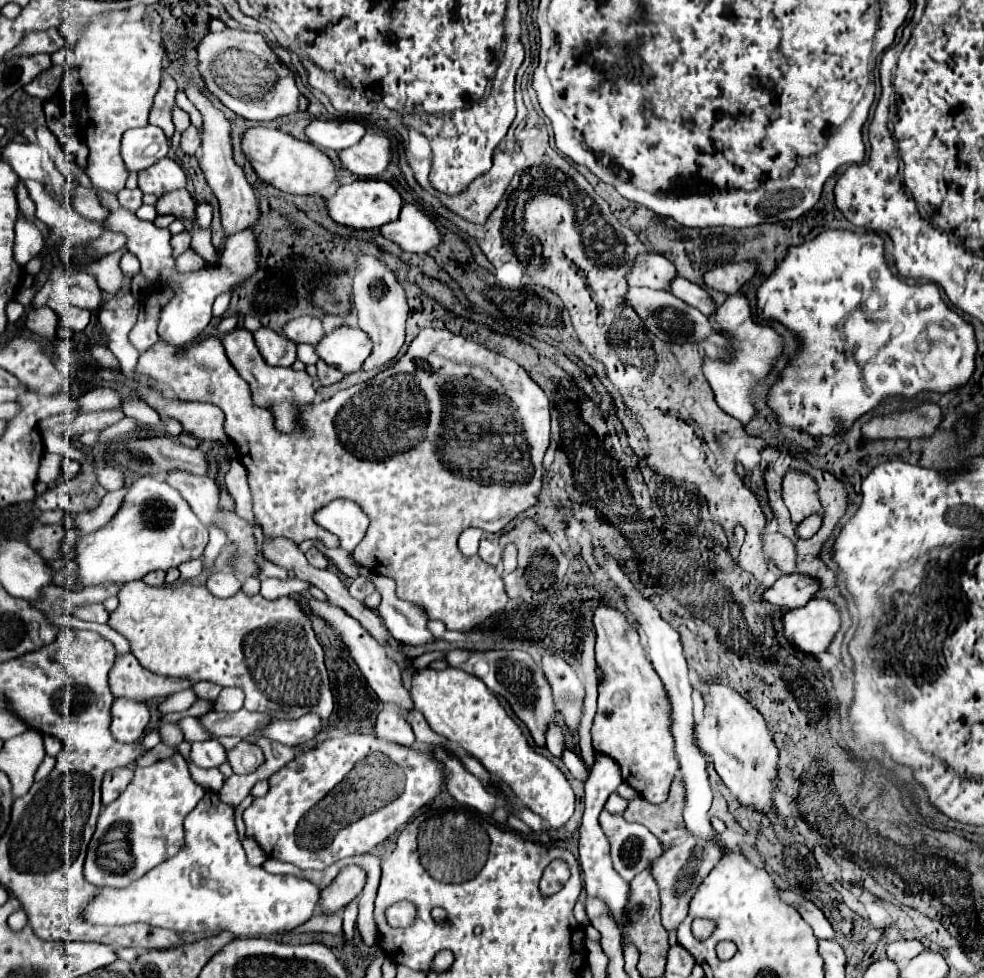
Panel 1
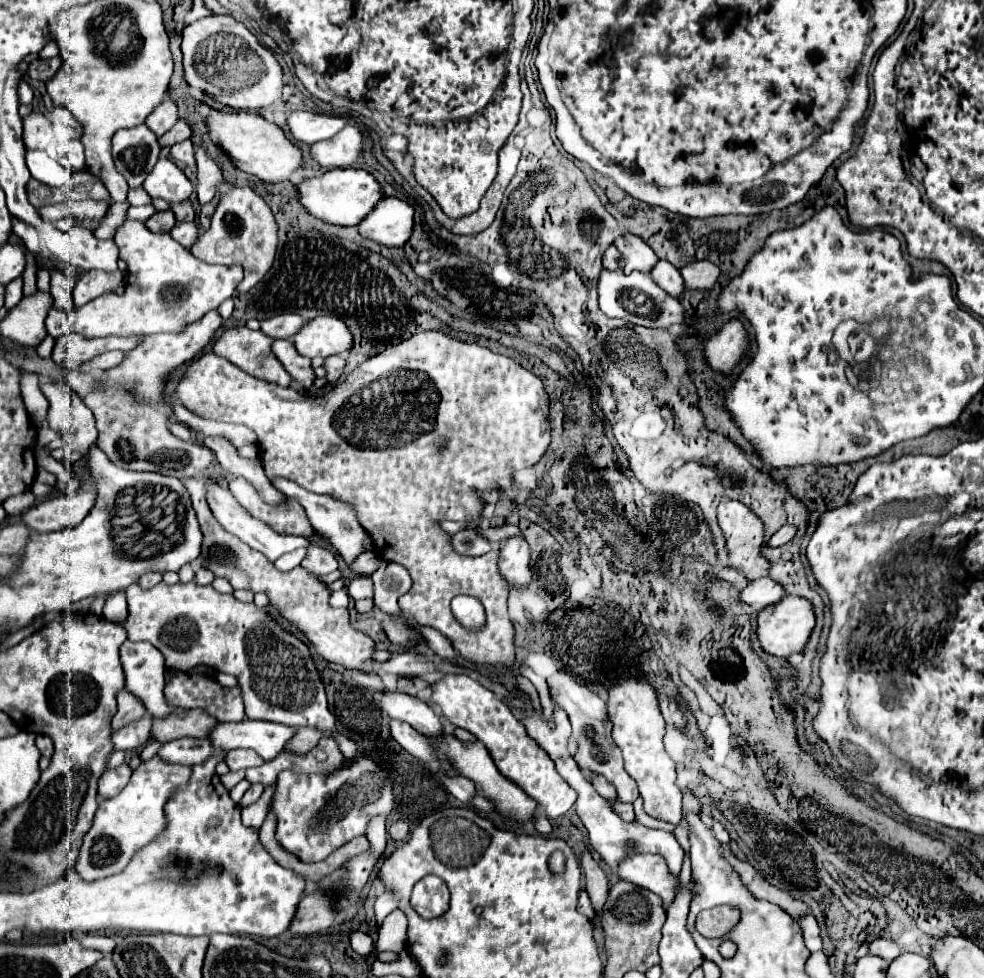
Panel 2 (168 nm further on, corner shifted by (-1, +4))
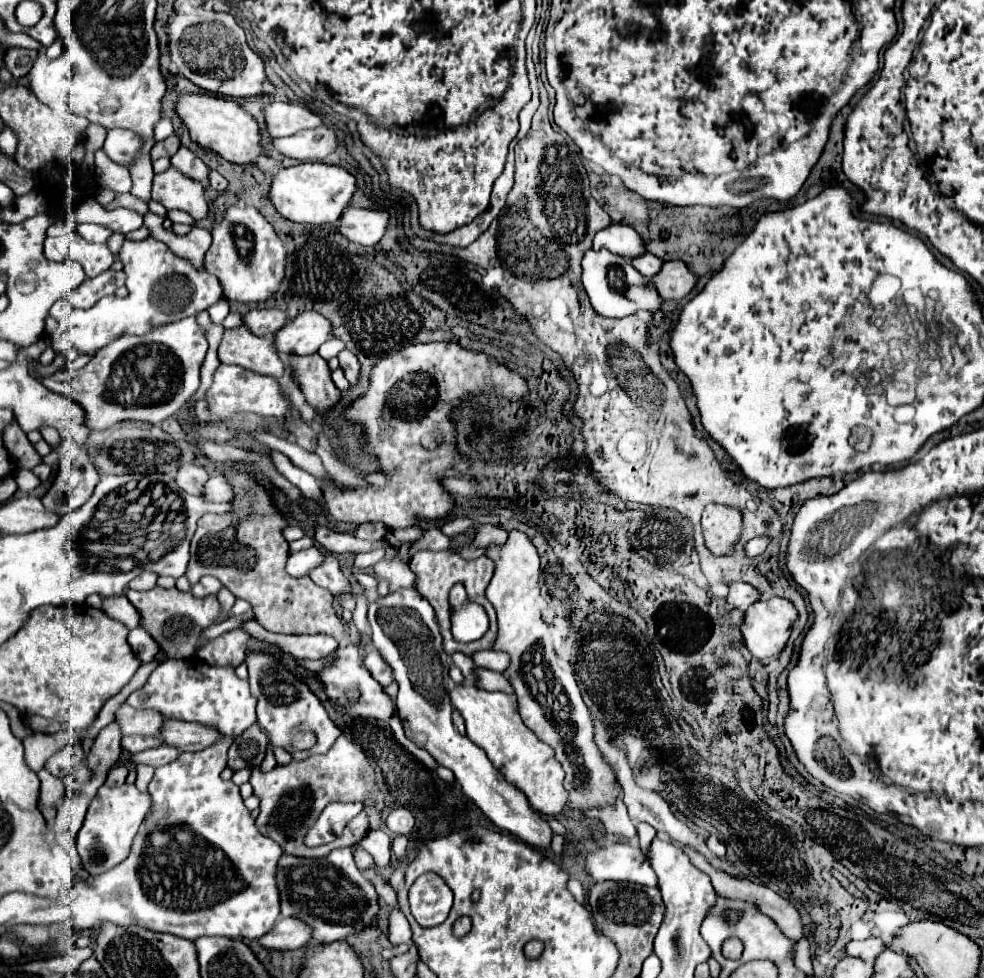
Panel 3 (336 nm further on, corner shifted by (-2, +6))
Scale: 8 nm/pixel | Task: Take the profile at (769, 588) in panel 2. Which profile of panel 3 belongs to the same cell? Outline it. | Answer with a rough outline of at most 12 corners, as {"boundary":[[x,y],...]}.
{"boundary":[[730,583],[726,603],[748,609],[760,593],[748,583]]}

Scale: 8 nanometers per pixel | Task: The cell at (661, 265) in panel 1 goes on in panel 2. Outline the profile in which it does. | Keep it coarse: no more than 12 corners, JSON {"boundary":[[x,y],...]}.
{"boundary":[[625,233],[607,249],[603,267],[651,273],[659,257],[641,237]]}

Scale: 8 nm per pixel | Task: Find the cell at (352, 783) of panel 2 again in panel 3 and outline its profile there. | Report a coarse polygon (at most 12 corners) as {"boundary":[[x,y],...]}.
{"boundary":[[330,803],[306,835],[306,845],[334,841],[362,803]]}

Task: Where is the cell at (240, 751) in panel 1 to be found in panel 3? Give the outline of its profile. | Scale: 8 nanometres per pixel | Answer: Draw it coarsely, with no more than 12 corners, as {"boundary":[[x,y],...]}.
{"boundary":[[250,725],[228,749],[232,771],[256,767],[268,749],[268,735]]}

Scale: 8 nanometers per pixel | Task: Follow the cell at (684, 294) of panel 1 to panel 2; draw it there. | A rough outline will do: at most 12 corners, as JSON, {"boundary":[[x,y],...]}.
{"boundary":[[659,261],[651,277],[663,291],[681,297],[685,291],[679,269]]}

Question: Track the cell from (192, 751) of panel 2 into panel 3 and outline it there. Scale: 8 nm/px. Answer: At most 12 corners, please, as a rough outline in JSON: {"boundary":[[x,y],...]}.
{"boundary":[[160,745],[130,755],[130,763],[162,767],[176,759],[176,747]]}

